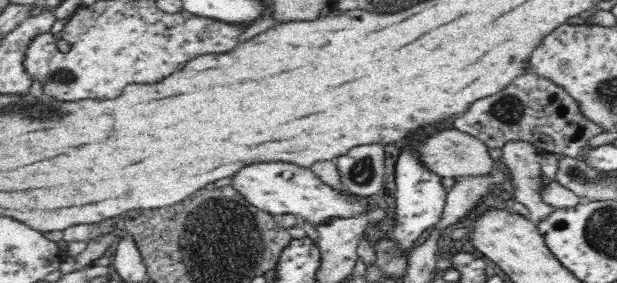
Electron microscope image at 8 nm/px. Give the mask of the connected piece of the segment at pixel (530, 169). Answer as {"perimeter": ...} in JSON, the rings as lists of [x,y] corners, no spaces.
{"perimeter":[[[527,138],[508,140],[502,147],[504,164],[512,178],[513,197],[516,202],[528,208],[528,219],[538,225],[544,219],[550,219],[556,208],[546,204],[538,192],[541,185],[541,162],[543,153],[538,152],[532,141]]]}

